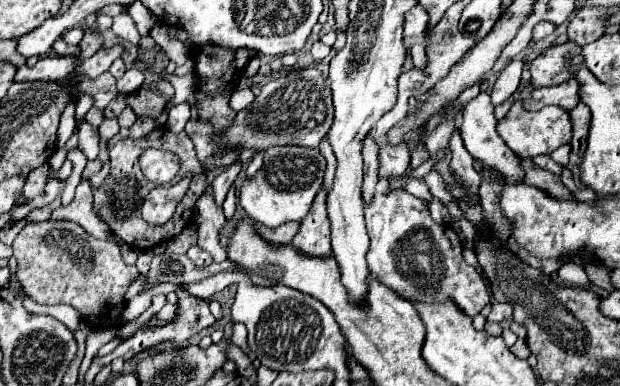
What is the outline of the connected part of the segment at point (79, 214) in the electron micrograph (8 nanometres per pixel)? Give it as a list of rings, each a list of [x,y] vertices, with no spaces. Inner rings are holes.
[[[82,181],[75,190],[75,198],[69,206],[61,206],[53,212],[51,218],[71,220],[81,224],[95,238],[107,238],[107,224],[93,212],[93,192],[89,181]]]

